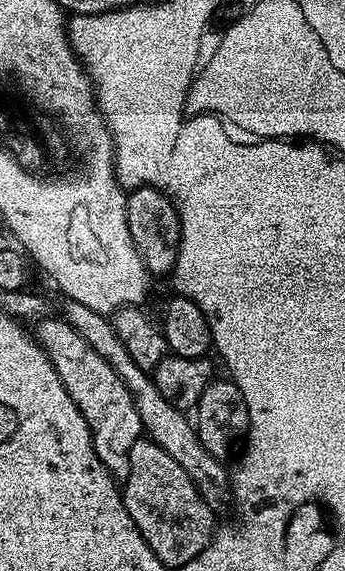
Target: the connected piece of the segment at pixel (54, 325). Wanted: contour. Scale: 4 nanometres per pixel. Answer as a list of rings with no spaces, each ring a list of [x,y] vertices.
[[[45,318],[35,325],[34,339],[50,358],[66,394],[78,406],[92,431],[92,444],[96,447],[98,458],[106,466],[108,473],[118,482],[123,482],[130,474],[130,450],[136,440],[141,439],[142,429],[138,406],[126,390],[126,382],[110,368],[110,362],[74,330],[62,318]]]

